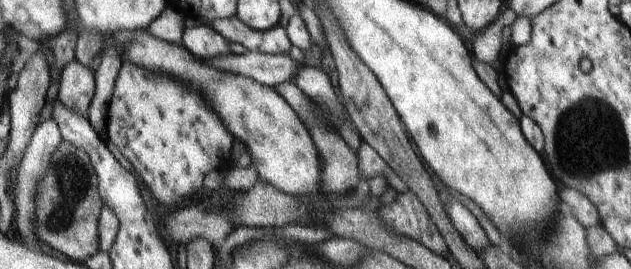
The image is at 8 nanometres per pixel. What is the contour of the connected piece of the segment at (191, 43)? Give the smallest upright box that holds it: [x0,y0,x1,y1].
[179,24,232,60]

